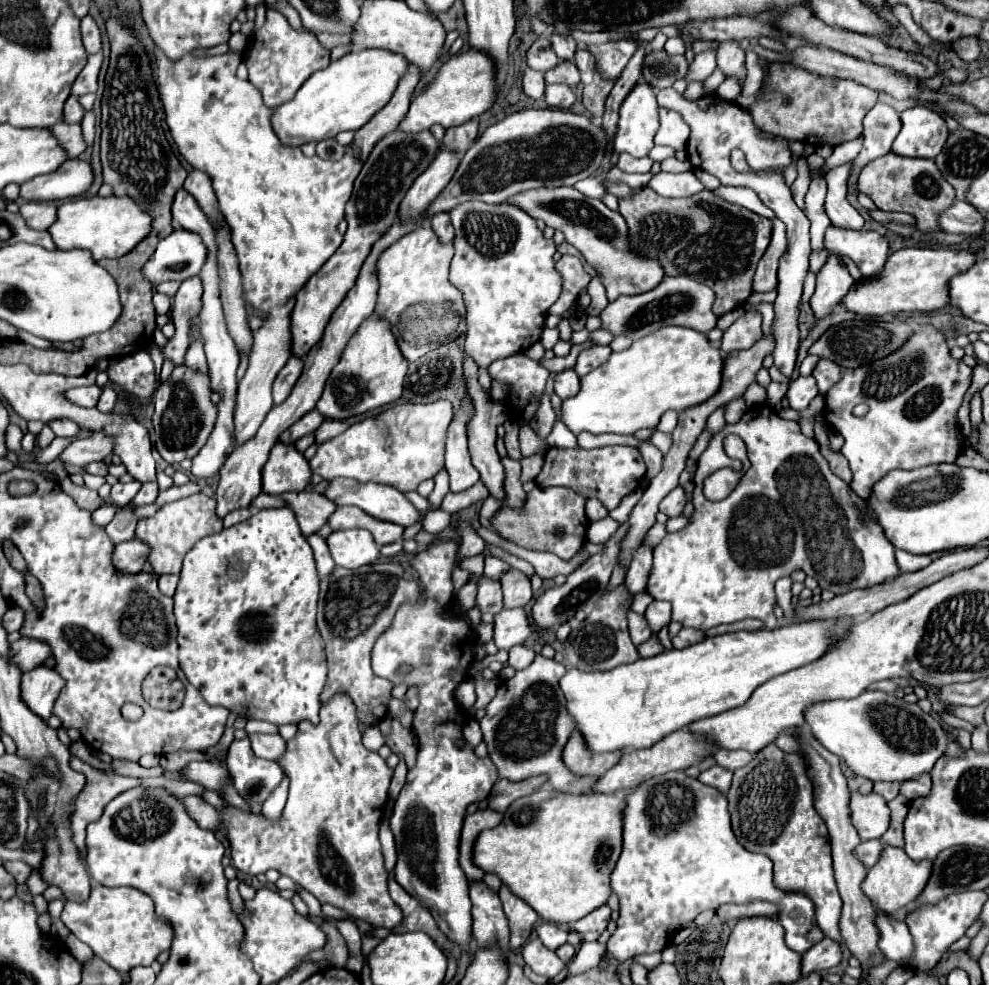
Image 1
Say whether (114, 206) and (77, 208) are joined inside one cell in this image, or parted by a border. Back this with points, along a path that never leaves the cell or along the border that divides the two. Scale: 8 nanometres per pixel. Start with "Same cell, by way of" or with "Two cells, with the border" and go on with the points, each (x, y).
Same cell, by way of (95, 216)

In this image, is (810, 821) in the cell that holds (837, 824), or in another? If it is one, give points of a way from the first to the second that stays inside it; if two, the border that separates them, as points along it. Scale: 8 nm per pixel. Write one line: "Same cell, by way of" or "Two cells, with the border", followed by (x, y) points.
Two cells, with the border (803, 756), (808, 764), (807, 778), (810, 778), (813, 783), (814, 807), (828, 828), (833, 870), (843, 904)

